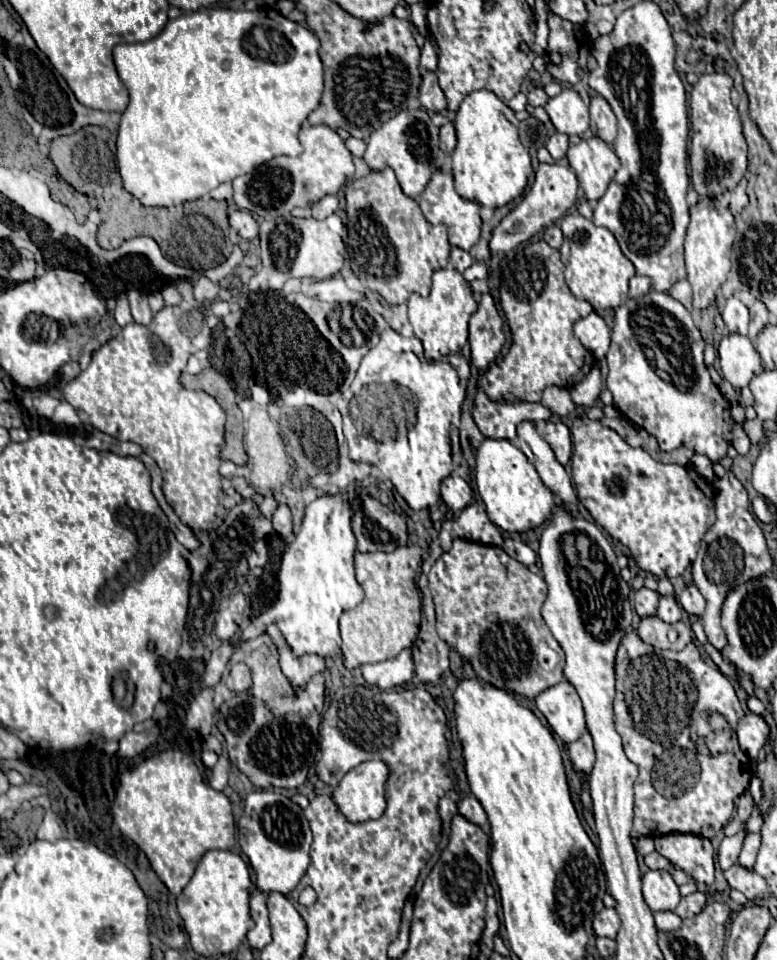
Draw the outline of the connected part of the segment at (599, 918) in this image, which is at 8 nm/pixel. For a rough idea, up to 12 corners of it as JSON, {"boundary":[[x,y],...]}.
{"boundary":[[602,909],[594,917],[598,937],[614,939],[620,917],[614,909]]}

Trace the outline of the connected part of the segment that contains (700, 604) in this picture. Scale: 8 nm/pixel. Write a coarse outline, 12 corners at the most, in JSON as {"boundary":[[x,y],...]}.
{"boundary":[[686,587],[680,605],[690,615],[702,615],[706,601],[696,587]]}

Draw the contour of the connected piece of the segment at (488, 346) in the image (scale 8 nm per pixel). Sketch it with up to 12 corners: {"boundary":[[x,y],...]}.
{"boundary":[[490,293],[470,317],[472,363],[494,363],[506,343]]}

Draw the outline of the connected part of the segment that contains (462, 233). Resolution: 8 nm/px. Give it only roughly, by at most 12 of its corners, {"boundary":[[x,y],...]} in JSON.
{"boundary":[[432,173],[420,199],[430,223],[468,251],[480,237],[480,205],[462,199],[452,173]]}

